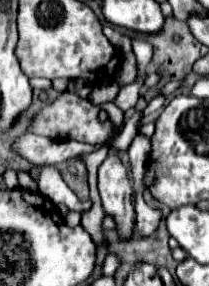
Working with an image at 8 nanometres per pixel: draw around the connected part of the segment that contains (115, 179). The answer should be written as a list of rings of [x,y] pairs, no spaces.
[[[108,155],[98,167],[98,191],[106,215],[112,215],[122,235],[130,235],[134,227],[134,207],[130,203],[132,183],[128,169],[118,155]]]

